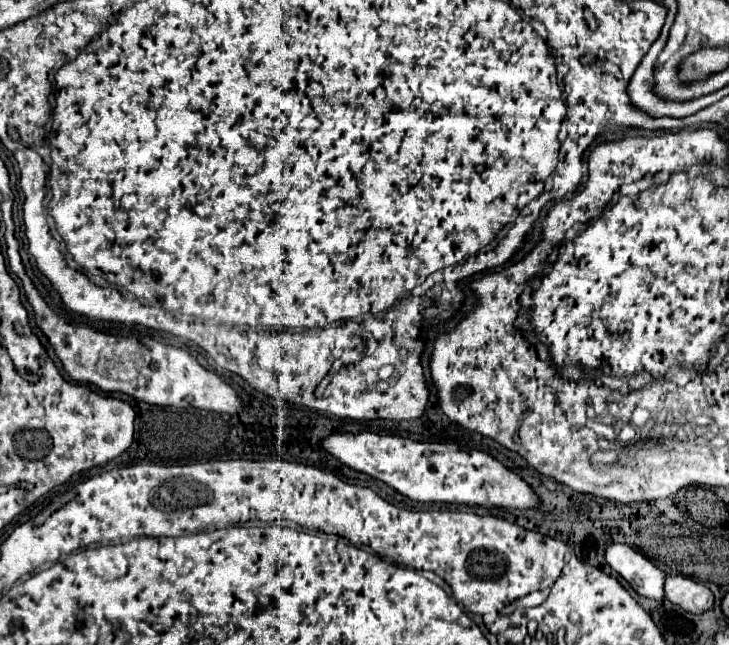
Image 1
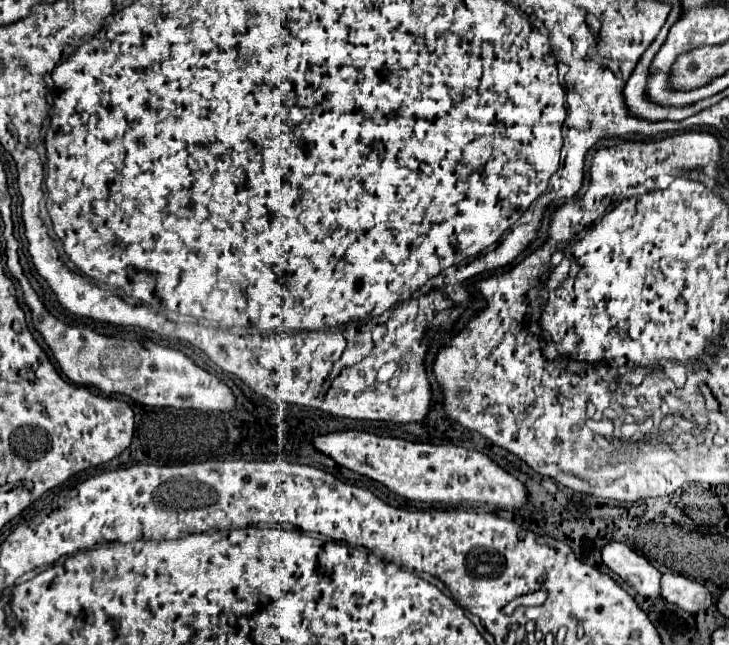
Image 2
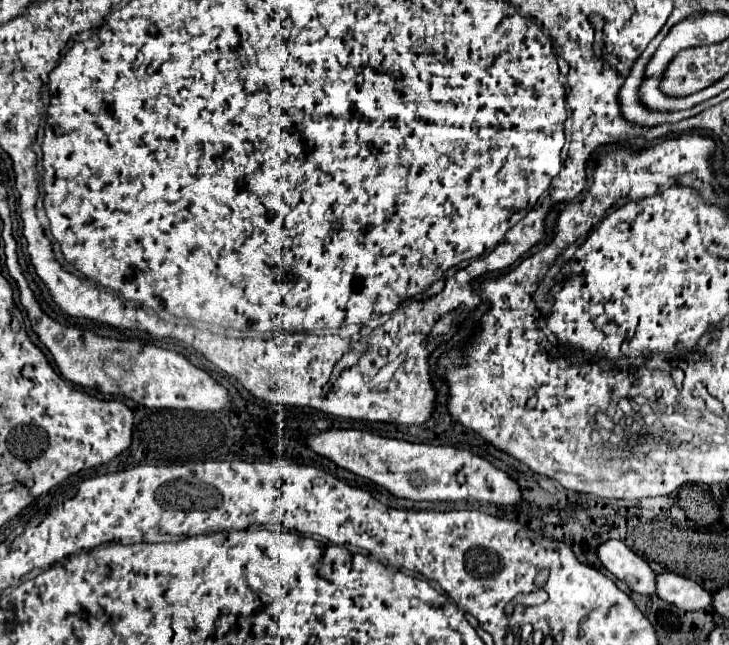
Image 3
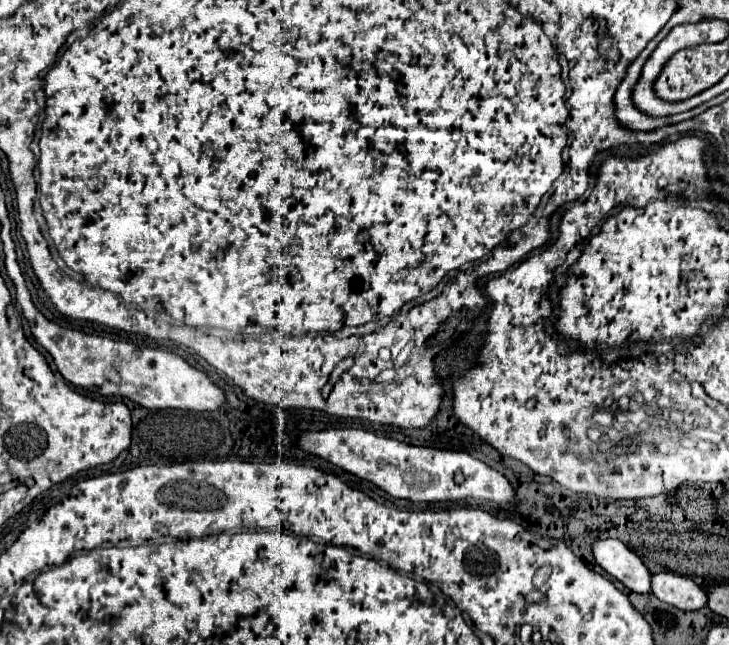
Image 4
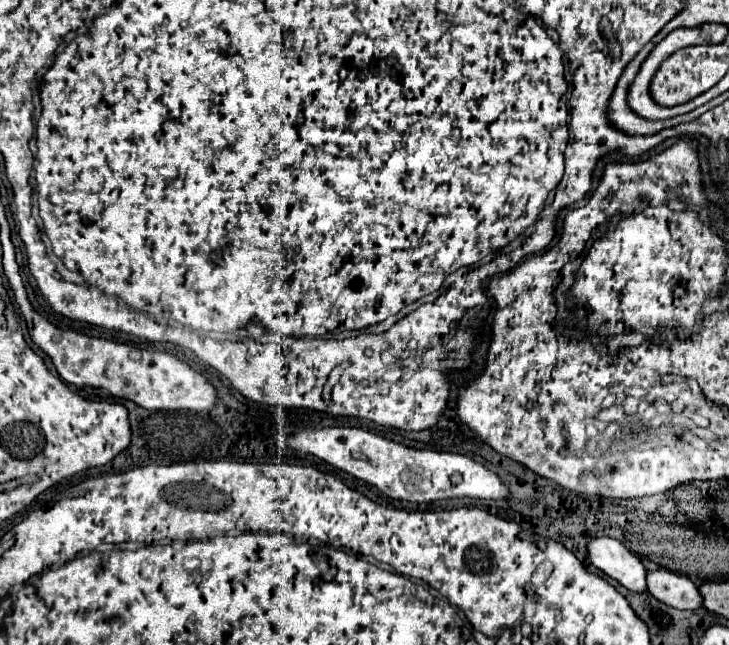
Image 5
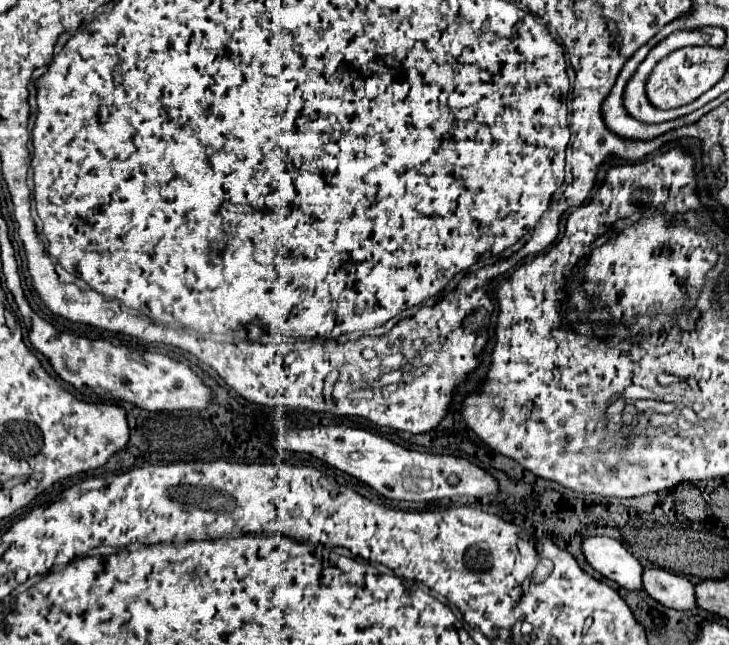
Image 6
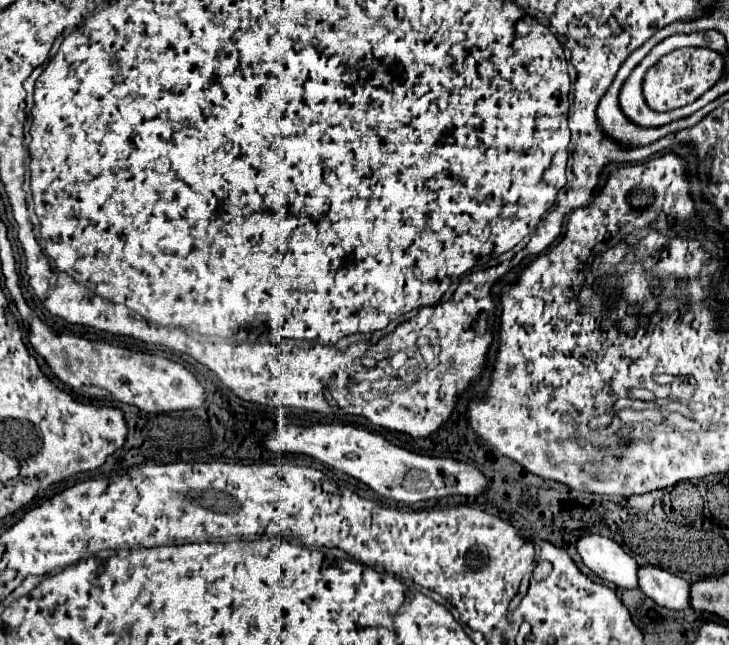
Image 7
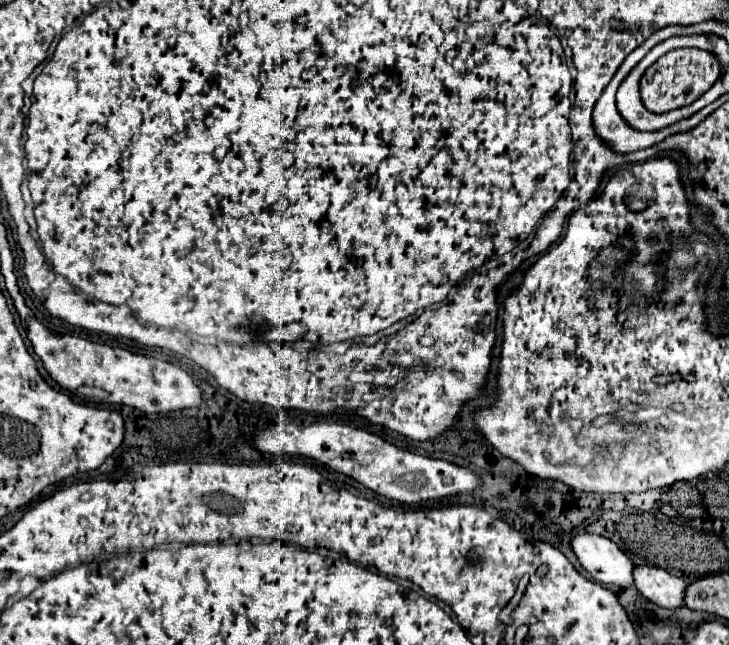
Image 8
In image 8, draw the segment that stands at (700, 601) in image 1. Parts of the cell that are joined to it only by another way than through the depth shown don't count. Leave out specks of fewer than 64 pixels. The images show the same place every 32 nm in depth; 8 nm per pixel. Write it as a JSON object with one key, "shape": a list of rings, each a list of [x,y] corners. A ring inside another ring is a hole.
{"shape":[[[650,564],[634,566],[634,586],[644,598],[662,608],[684,606],[686,582],[682,578],[664,572],[662,568]]]}

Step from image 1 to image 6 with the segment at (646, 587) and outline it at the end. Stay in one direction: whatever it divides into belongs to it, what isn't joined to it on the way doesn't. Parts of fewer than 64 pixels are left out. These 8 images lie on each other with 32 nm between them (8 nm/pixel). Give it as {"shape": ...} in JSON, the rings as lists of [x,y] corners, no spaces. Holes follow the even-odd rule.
{"shape":[[[590,536],[582,540],[582,554],[606,580],[612,580],[626,590],[642,590],[642,566],[618,540]]]}

